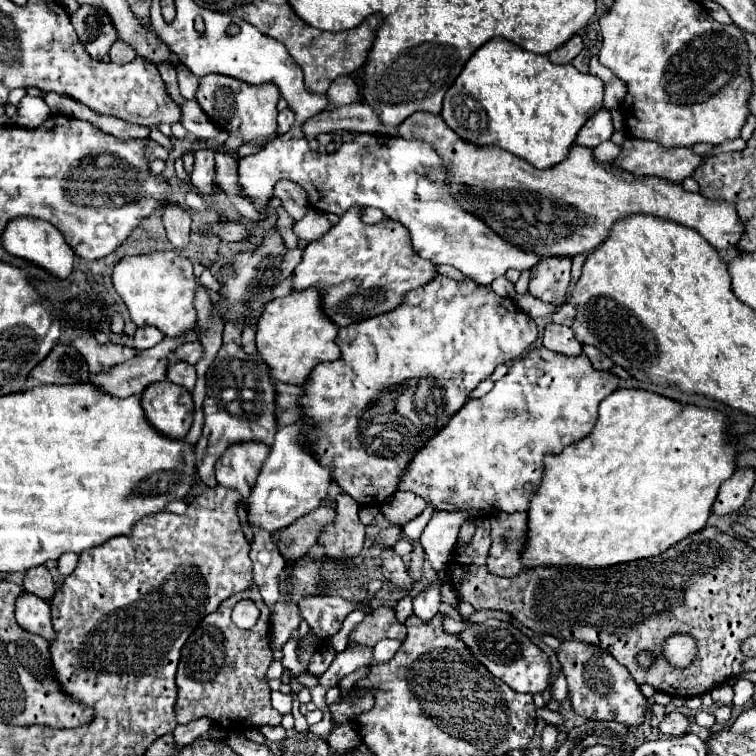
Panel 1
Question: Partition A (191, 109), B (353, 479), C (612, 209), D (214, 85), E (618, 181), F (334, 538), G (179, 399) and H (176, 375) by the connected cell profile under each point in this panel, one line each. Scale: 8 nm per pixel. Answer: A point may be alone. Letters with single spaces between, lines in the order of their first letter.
A
B
C E
D
F
G
H

